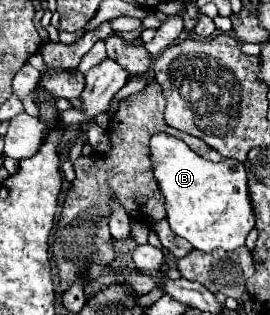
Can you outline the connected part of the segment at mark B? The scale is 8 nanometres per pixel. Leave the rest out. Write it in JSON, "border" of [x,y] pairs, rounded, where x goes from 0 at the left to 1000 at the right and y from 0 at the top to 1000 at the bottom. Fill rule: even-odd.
{"border":[[[607,419],[578,425],[556,438],[556,483],[563,483],[563,514],[570,514],[570,559],[585,565],[585,590],[615,629],[615,673],[622,673],[622,705],[644,743],[689,756],[726,794],[778,800],[793,787],[830,787],[830,794],[874,794],[904,781],[911,749],[941,724],[941,660],[926,641],[926,610],[919,610],[919,559],[904,540],[904,521],[889,508],[815,508],[815,514],[778,514],[711,483],[674,444],[622,432]]]}

